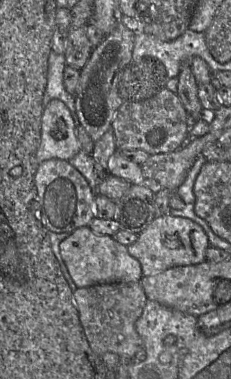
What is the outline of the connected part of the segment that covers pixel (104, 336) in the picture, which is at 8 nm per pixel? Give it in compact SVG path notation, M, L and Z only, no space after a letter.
M140 282L82 287L74 291L73 297L84 334L97 355L112 352L132 358L145 350L145 344L135 327L148 300Z

